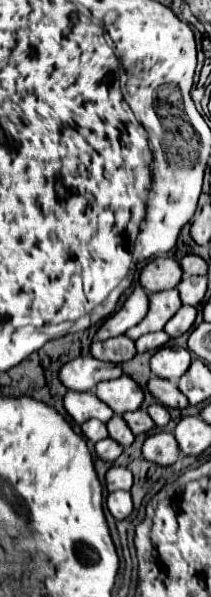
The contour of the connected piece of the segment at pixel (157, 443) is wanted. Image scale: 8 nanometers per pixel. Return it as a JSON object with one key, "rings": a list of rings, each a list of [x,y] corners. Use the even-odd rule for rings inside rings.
{"rings":[[[161,431],[147,437],[147,441],[143,443],[143,457],[163,467],[173,465],[179,459],[179,445],[175,443],[173,433]]]}

